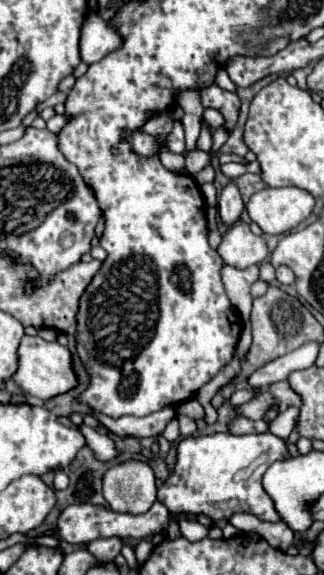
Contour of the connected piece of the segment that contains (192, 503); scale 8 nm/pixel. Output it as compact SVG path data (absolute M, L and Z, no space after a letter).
M200 434L178 442L178 462L166 484L158 488L158 500L170 512L206 514L208 518L228 520L236 512L250 512L266 522L276 522L272 500L264 492L260 480L270 464L288 456L286 442L278 436L266 434Z

